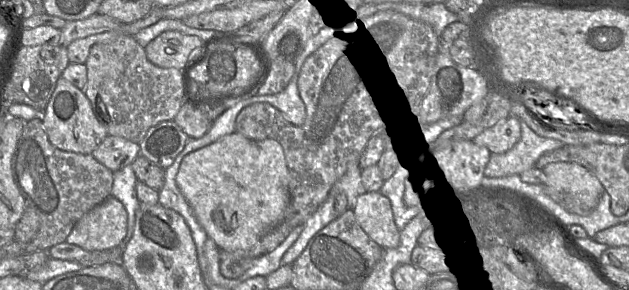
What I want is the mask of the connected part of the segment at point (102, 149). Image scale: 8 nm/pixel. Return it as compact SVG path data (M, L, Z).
M107 135L91 155L115 172L133 163L139 155L139 145L119 136Z

